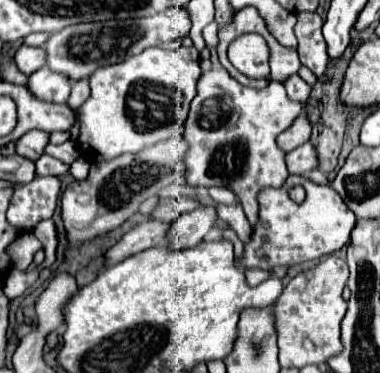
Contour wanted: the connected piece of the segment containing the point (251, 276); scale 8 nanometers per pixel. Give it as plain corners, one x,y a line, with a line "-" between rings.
252,268
252,270
246,270
246,282
250,286
258,286
260,282
268,280
268,278
274,278
274,272
272,270
258,270
258,268

